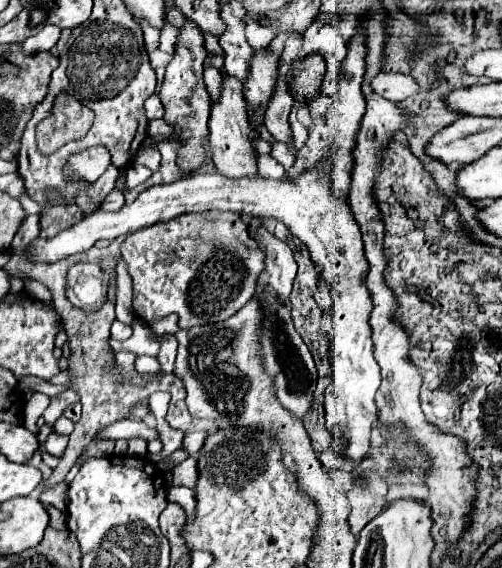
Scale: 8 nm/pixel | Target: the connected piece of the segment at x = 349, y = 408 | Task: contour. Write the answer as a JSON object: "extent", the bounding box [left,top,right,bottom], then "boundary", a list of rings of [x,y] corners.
{"extent":[27,19,381,461],"boundary":[[[365,19],[357,23],[357,33],[347,45],[347,57],[343,61],[341,73],[337,77],[339,99],[335,103],[333,117],[329,117],[331,131],[335,133],[335,145],[329,149],[325,161],[319,161],[313,169],[299,173],[295,179],[261,179],[261,177],[241,177],[229,179],[221,173],[195,173],[181,177],[169,185],[153,185],[145,189],[135,203],[125,205],[115,213],[97,209],[95,213],[83,217],[77,225],[65,229],[53,239],[35,239],[27,247],[27,255],[37,263],[53,263],[73,253],[83,253],[95,245],[97,239],[117,239],[119,235],[133,233],[137,229],[149,227],[159,221],[175,219],[183,213],[205,213],[205,211],[235,211],[243,217],[275,219],[287,225],[291,235],[299,237],[311,253],[311,261],[317,267],[319,277],[325,281],[331,295],[333,311],[333,333],[331,333],[331,365],[333,381],[325,391],[324,407],[327,411],[327,427],[335,433],[341,445],[339,455],[347,455],[353,461],[361,461],[369,453],[369,437],[373,423],[377,419],[375,391],[381,385],[381,371],[373,357],[371,325],[369,317],[373,311],[371,293],[365,285],[369,273],[369,261],[363,249],[361,229],[349,207],[351,171],[353,171],[353,149],[357,143],[357,133],[361,129],[361,119],[365,115],[365,95],[361,83],[365,77],[365,57],[367,57],[367,35]]]}

